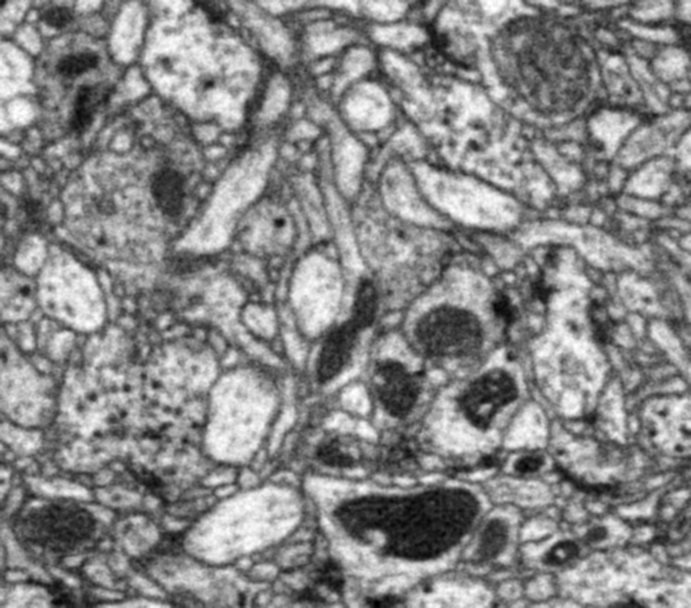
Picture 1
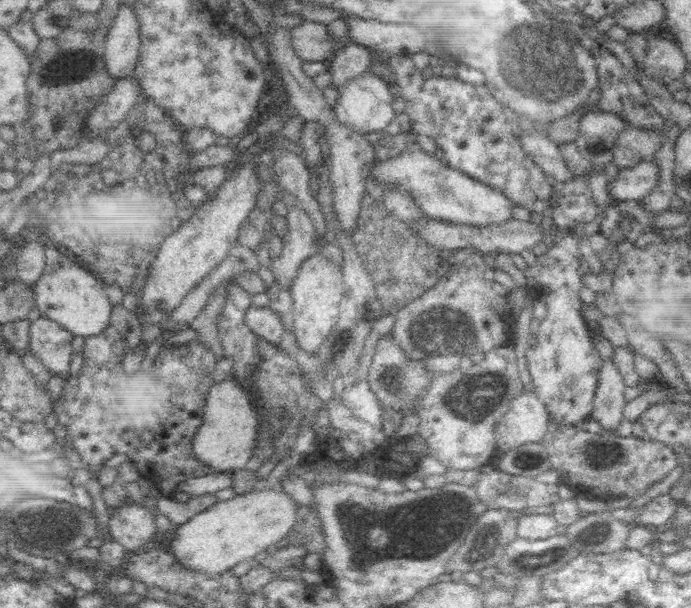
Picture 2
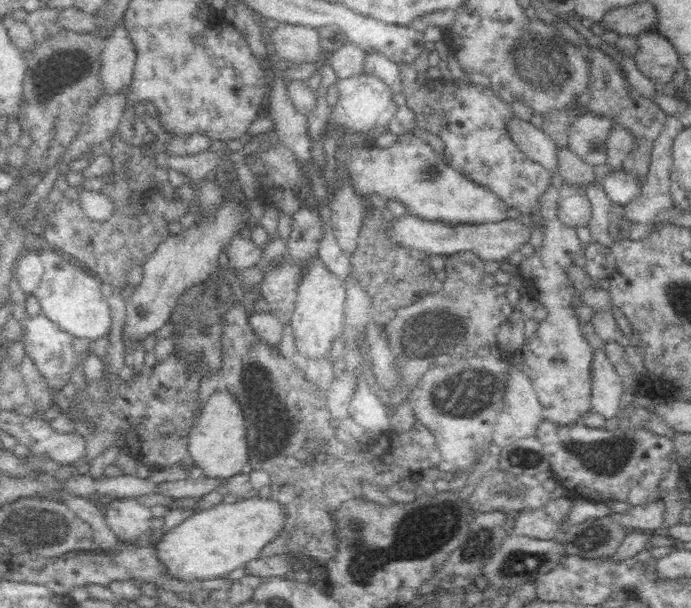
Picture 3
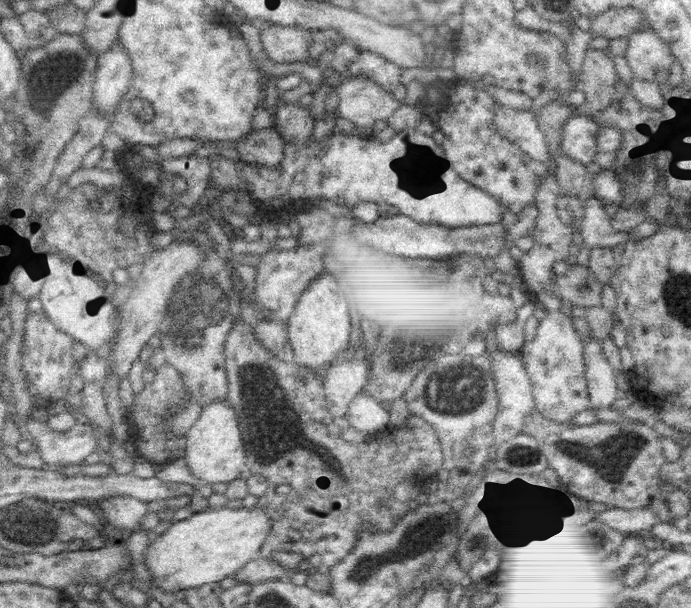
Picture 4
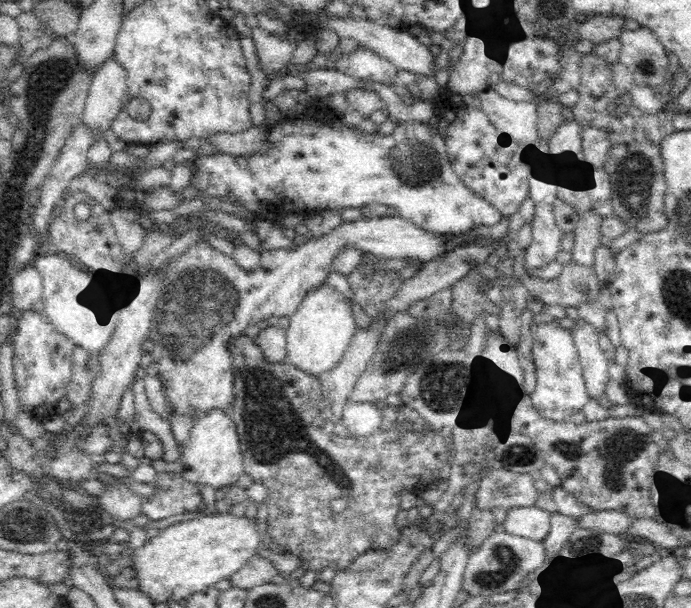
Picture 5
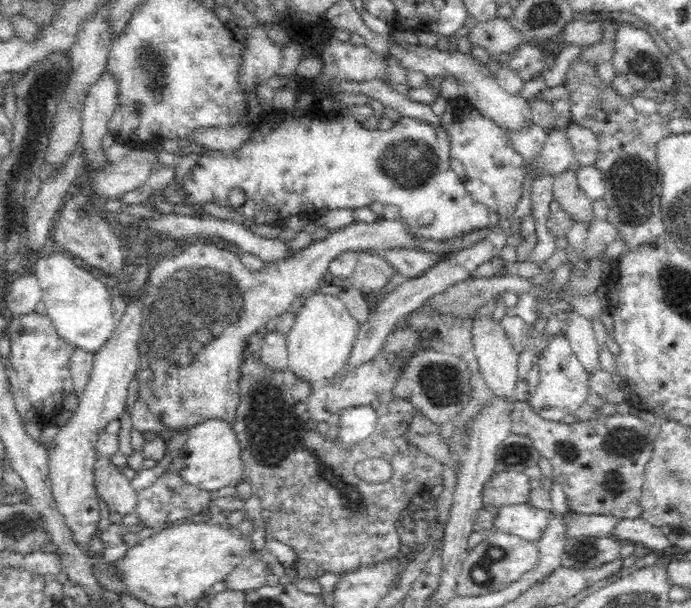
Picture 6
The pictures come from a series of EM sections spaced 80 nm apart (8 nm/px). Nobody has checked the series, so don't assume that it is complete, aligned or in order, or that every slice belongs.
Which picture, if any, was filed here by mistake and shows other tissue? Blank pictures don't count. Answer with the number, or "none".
none

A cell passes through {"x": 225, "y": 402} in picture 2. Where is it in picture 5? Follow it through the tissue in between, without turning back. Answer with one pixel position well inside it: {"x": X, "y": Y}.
{"x": 213, "y": 456}

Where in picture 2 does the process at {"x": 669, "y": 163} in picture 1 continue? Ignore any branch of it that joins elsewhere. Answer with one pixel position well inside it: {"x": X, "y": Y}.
{"x": 631, "y": 184}

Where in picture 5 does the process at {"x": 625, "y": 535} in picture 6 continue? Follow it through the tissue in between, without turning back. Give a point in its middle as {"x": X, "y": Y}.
{"x": 659, "y": 534}

